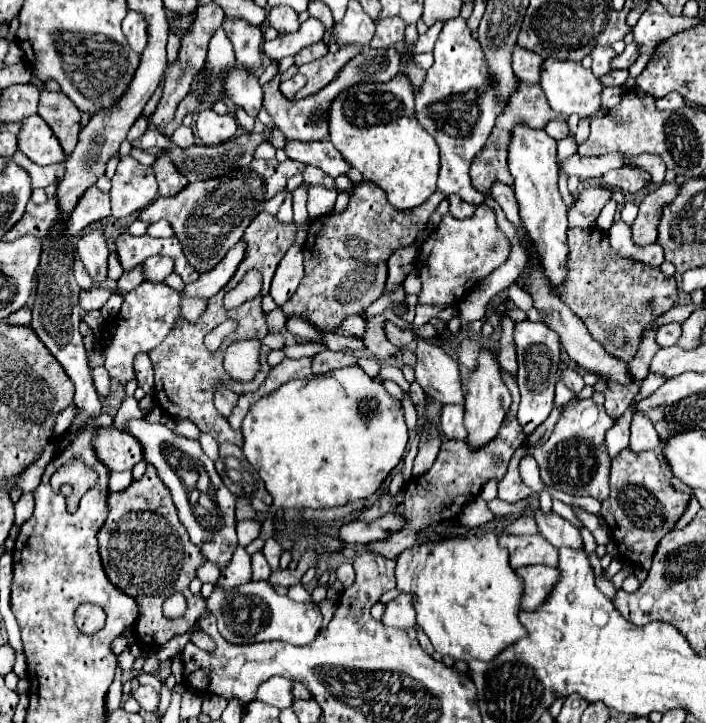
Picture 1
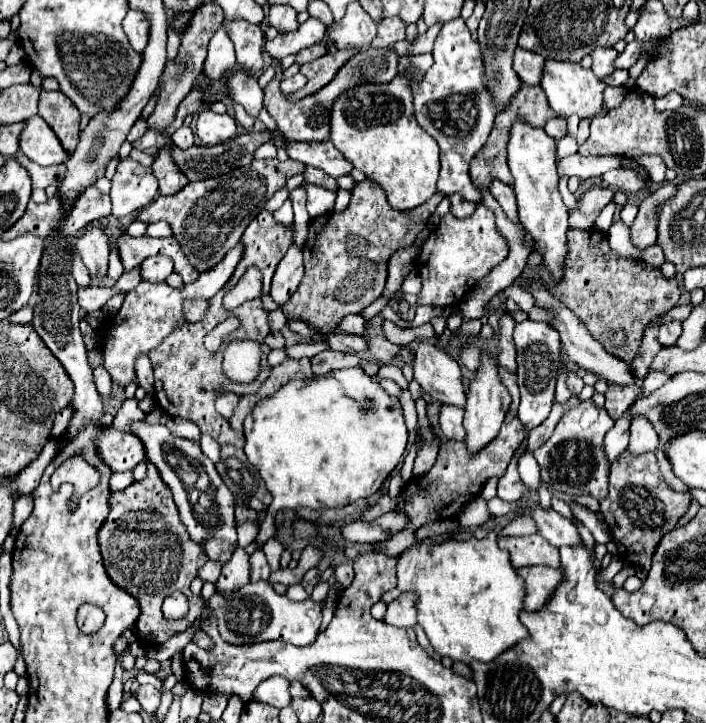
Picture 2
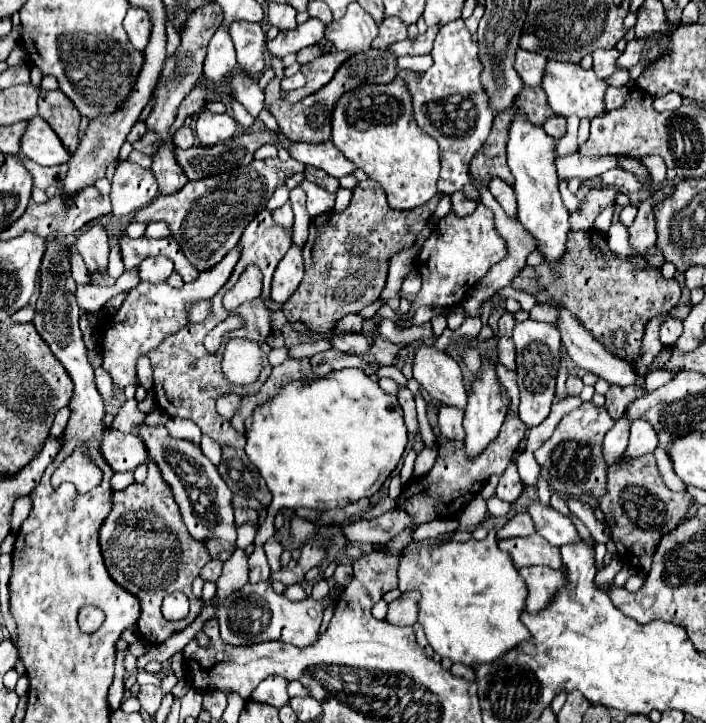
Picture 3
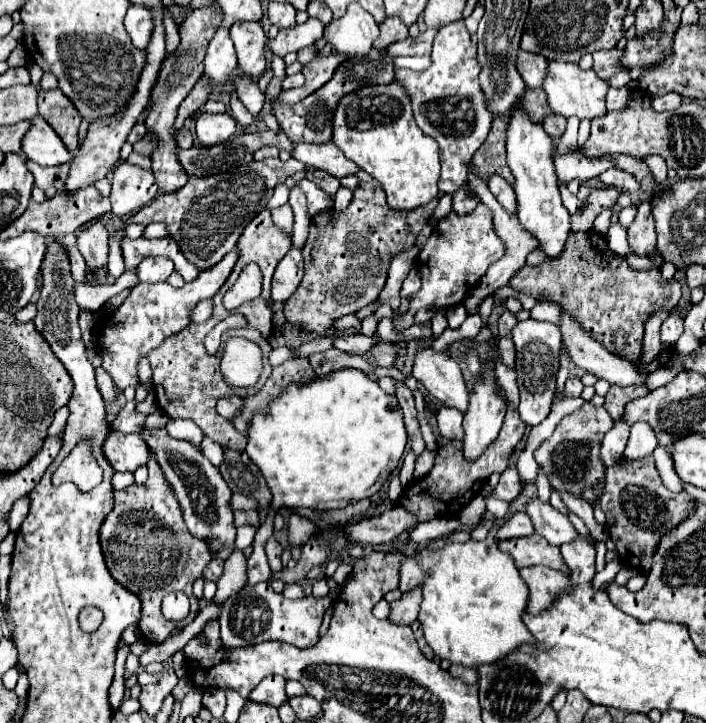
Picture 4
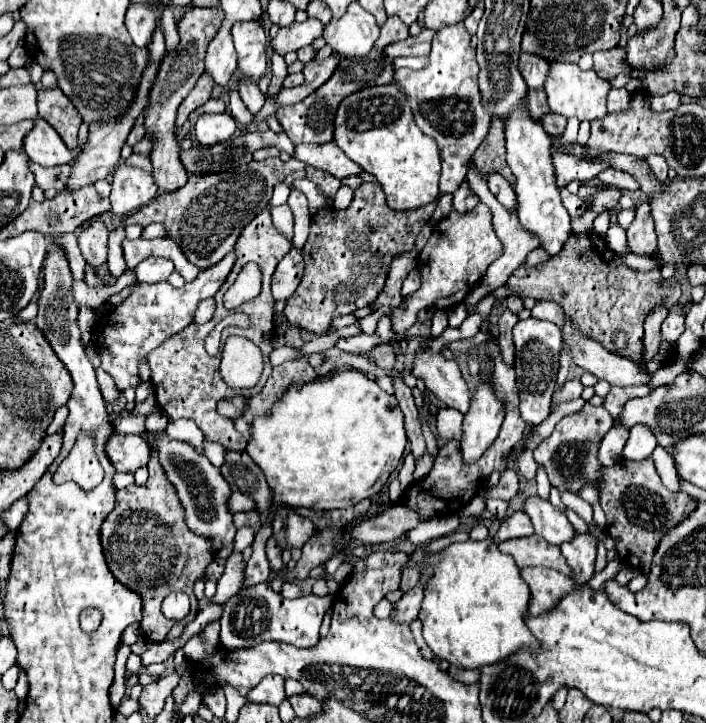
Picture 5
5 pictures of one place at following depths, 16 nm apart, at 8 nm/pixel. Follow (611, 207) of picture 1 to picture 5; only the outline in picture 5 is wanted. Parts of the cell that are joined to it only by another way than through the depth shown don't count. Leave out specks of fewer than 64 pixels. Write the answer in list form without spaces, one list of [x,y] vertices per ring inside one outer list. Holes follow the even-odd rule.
[[[606,210],[599,214],[593,223],[593,231],[604,236],[610,226],[610,210]]]

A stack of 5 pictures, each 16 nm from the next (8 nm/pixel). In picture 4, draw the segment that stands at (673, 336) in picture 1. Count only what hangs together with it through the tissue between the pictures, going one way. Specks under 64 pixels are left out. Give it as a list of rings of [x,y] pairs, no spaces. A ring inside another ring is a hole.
[[[674,306],[662,324],[660,334],[662,334],[662,342],[666,342],[666,344],[676,344],[676,340],[684,332],[684,318],[678,314],[678,310],[680,310],[680,306]]]

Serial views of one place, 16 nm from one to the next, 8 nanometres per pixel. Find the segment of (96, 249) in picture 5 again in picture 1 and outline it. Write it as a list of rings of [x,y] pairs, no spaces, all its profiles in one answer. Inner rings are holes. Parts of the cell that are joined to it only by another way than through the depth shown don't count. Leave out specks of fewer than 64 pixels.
[[[94,228],[94,230],[86,232],[84,236],[80,236],[80,240],[76,242],[76,252],[82,258],[90,278],[94,282],[102,282],[106,278],[108,254],[110,254],[104,232]]]

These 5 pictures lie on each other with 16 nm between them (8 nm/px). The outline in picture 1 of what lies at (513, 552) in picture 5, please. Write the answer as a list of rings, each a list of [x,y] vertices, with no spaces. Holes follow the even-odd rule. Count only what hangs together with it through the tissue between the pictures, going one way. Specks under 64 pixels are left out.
[[[540,534],[534,536],[498,536],[498,544],[510,552],[510,566],[532,566],[544,564],[556,568],[558,548],[548,544]]]

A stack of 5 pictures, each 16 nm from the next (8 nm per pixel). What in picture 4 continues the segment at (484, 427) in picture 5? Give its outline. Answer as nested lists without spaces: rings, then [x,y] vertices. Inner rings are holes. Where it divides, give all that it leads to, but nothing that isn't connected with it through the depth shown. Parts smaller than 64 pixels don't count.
[[[484,372],[484,378],[474,386],[470,394],[470,406],[464,414],[464,438],[462,450],[468,462],[480,458],[484,448],[488,448],[502,426],[506,414],[506,402],[498,396],[494,384],[494,372]]]

